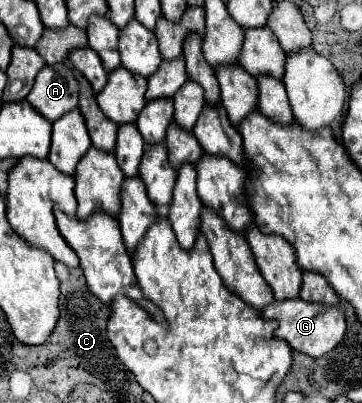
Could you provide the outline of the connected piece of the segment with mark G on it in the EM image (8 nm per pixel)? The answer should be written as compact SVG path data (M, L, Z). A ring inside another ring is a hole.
M295 298L293 302L273 302L261 312L263 318L271 318L277 322L275 338L287 340L289 346L297 352L309 354L313 358L319 358L327 352L331 352L345 334L345 312L343 310L321 310L321 306L309 306L309 302L301 302L301 298Z

